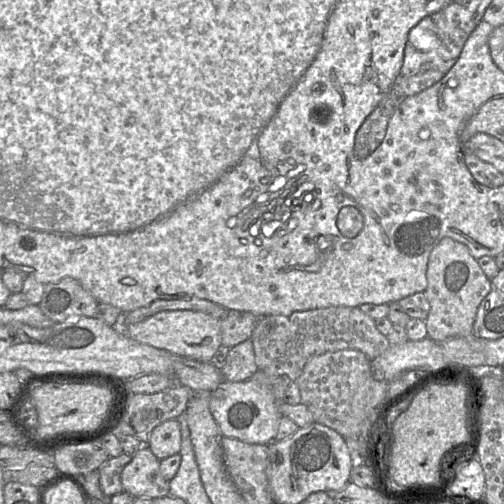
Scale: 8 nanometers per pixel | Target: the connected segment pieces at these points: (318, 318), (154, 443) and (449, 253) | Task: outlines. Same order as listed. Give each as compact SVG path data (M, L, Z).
M333 306L294 312L289 316L258 318L250 338L258 370L267 375L287 376L292 381L298 379L311 358L326 352L352 349L364 353L371 361L390 347L387 337L376 328L375 320L359 307Z
M170 419L152 430L147 446L159 460L163 460L180 452L181 440L179 419Z
M443 238L431 251L424 294L430 304L425 320L427 335L436 342L452 337L471 336L477 310L482 300L494 288L468 247L452 238Z

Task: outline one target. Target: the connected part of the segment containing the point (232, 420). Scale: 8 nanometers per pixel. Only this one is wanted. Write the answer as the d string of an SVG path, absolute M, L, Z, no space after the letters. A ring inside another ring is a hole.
M252 378L244 382L222 382L210 394L209 409L222 436L249 444L268 445L274 441L283 417L271 389Z

